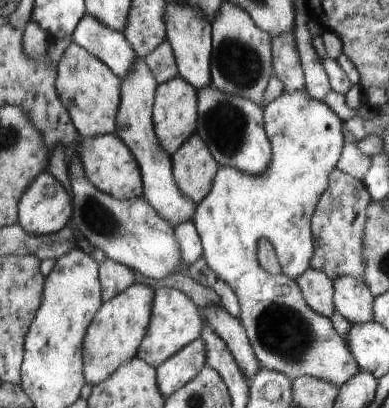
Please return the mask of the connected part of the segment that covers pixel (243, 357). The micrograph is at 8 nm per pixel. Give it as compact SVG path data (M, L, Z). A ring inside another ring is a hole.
M217 305L204 309L203 315L205 315L207 325L227 344L227 349L233 355L235 363L239 365L241 373L245 375L247 383L251 383L251 379L255 377L259 369L260 361L253 351L240 320L234 318L222 306L217 307Z

